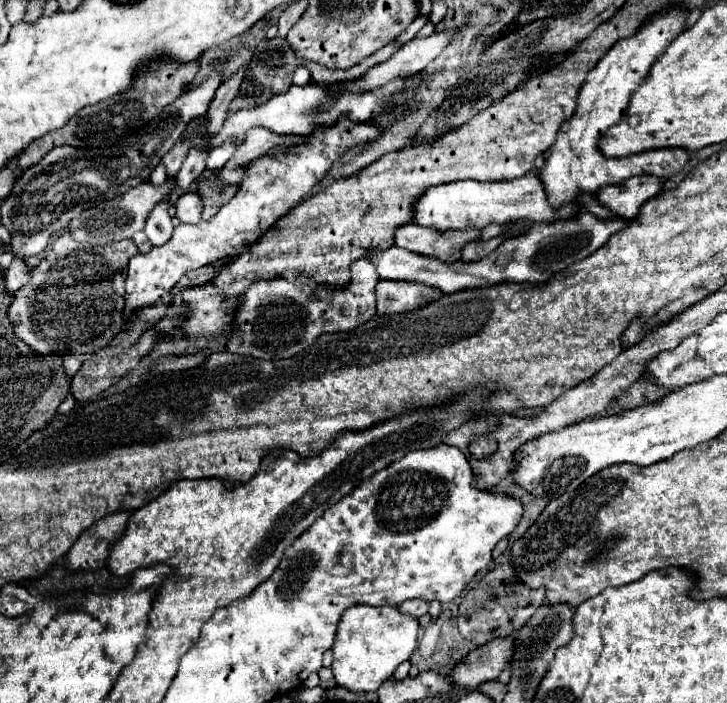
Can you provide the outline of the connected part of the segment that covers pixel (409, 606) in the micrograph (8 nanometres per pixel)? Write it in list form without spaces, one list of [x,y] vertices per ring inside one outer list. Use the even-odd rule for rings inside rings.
[[[409,600],[409,602],[403,602],[403,604],[399,606],[399,610],[401,610],[403,614],[409,614],[409,616],[413,616],[413,618],[419,618],[419,616],[427,614],[427,608],[429,608],[429,604],[423,602],[423,600]]]

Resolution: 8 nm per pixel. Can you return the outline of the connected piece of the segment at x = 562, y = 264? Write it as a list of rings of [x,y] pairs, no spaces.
[[[581,212],[575,220],[557,220],[551,224],[533,224],[527,234],[505,240],[497,250],[477,262],[457,262],[443,264],[435,258],[427,258],[421,254],[411,254],[405,248],[393,246],[381,254],[373,252],[369,258],[375,264],[379,276],[383,280],[405,280],[439,288],[443,294],[453,294],[465,288],[483,288],[499,282],[547,282],[557,272],[565,270],[573,262],[579,262],[599,250],[615,232],[623,230],[629,224],[625,218],[597,218],[591,212]]]

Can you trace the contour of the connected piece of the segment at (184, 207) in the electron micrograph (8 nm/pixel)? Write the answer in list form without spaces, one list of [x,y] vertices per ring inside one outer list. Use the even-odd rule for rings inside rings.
[[[187,192],[177,200],[177,218],[185,224],[197,224],[203,212],[203,200],[197,192]]]

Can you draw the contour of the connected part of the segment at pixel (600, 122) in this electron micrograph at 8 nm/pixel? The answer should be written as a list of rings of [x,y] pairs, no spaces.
[[[673,6],[665,12],[655,14],[643,28],[639,28],[635,36],[619,40],[601,58],[601,62],[589,72],[577,98],[577,110],[561,126],[557,134],[557,142],[549,150],[545,168],[539,172],[545,184],[545,192],[549,196],[549,204],[553,208],[575,200],[579,192],[595,194],[601,186],[623,182],[625,178],[635,176],[635,174],[653,174],[653,176],[659,176],[661,180],[669,180],[689,162],[691,154],[681,148],[649,150],[649,152],[633,154],[627,158],[605,158],[601,150],[597,148],[597,142],[603,136],[603,132],[609,130],[613,124],[617,124],[621,118],[625,118],[629,94],[645,80],[653,62],[679,36],[687,14],[689,12],[685,12],[681,6]]]

